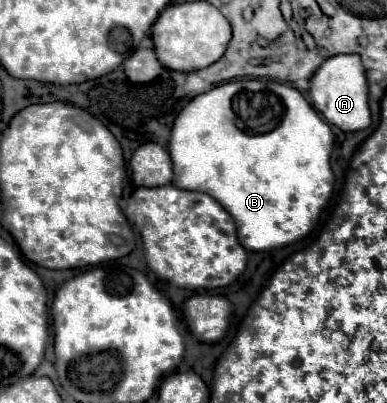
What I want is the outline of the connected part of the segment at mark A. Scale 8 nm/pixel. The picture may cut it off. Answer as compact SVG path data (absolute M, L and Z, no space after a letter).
M338 54L328 58L316 74L310 78L310 100L322 116L338 126L344 132L364 130L370 126L370 108L368 108L368 82L366 82L366 70L360 62L358 54Z

